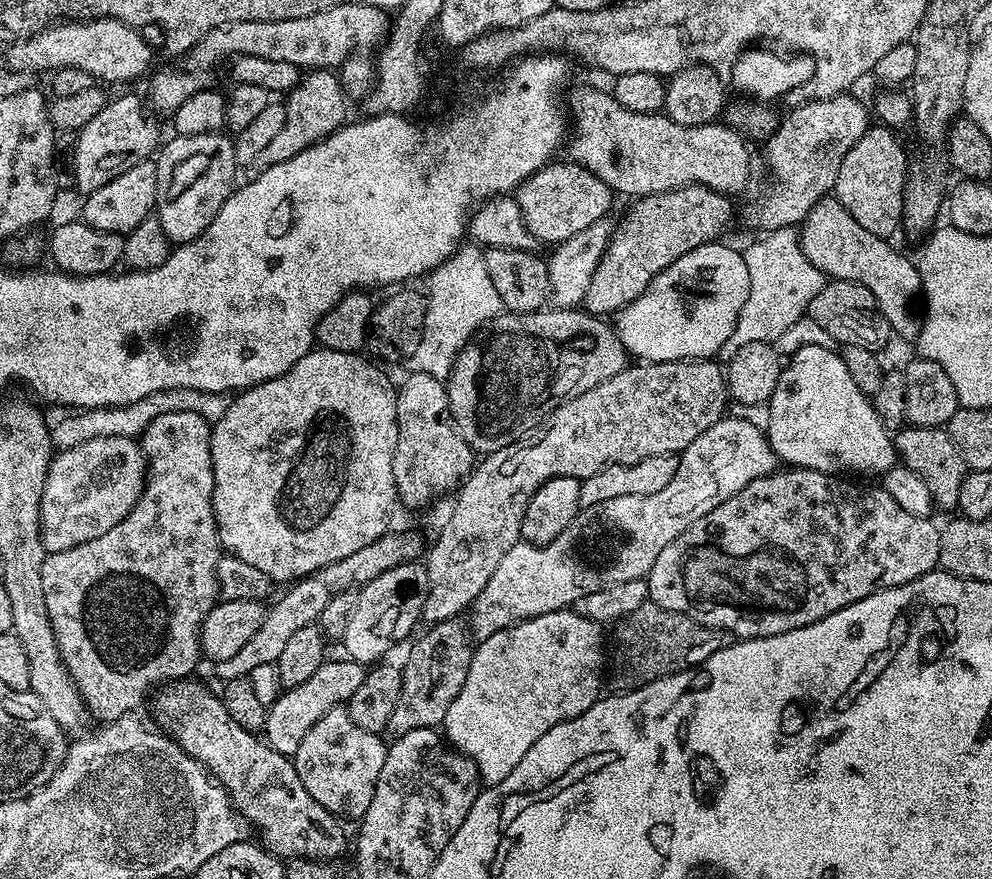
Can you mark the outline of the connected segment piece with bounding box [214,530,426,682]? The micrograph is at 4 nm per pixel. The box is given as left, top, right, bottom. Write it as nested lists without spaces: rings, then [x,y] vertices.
[[[389,530],[383,536],[379,536],[370,546],[362,546],[362,550],[354,550],[350,558],[342,558],[342,562],[334,562],[322,570],[312,573],[310,576],[303,576],[300,580],[291,585],[292,588],[273,608],[269,607],[264,616],[262,626],[234,654],[234,658],[215,661],[217,681],[233,680],[234,678],[248,677],[257,666],[275,664],[282,654],[282,649],[286,647],[286,641],[292,637],[297,630],[302,630],[302,626],[310,626],[319,621],[322,610],[326,610],[326,602],[343,592],[350,592],[359,589],[361,586],[370,583],[378,574],[390,570],[399,564],[411,564],[419,561],[426,552],[426,540],[420,536],[407,536],[404,532]]]

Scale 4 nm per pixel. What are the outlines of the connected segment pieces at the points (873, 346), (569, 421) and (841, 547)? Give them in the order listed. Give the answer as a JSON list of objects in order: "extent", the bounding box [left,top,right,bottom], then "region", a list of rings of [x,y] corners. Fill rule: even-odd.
[{"extent":[806,279,894,353],"region":[[[829,279],[824,288],[814,294],[814,302],[810,302],[806,314],[818,322],[818,326],[822,326],[822,330],[826,330],[826,334],[830,334],[830,338],[840,346],[866,346],[870,351],[879,353],[880,348],[886,347],[888,339],[894,336],[874,294],[858,282]]]},{"extent":[423,359,729,625],"region":[[[715,359],[636,362],[606,378],[606,382],[586,390],[586,394],[578,394],[573,400],[559,404],[548,415],[537,444],[529,448],[517,447],[504,455],[500,452],[487,453],[481,459],[484,461],[481,464],[479,461],[464,477],[455,493],[452,513],[440,528],[440,537],[433,544],[431,541],[427,549],[428,597],[424,603],[423,619],[428,620],[429,625],[441,624],[444,620],[457,619],[471,609],[478,594],[482,594],[482,586],[490,582],[490,574],[498,570],[498,562],[502,562],[506,550],[521,543],[522,514],[526,514],[526,506],[530,498],[534,498],[538,486],[550,482],[550,478],[563,476],[582,481],[590,474],[598,474],[598,470],[608,464],[633,464],[658,454],[676,456],[690,446],[698,434],[706,434],[714,422],[724,419],[724,407],[728,408],[729,404],[726,372]]]},{"extent":[646,467,940,640],"region":[[[789,467],[788,472],[777,470],[768,476],[754,478],[738,494],[726,498],[726,502],[719,504],[710,514],[698,518],[658,558],[654,558],[654,566],[646,577],[648,581],[648,599],[653,604],[662,606],[666,610],[674,610],[678,614],[686,614],[694,618],[694,622],[706,625],[707,628],[721,628],[724,632],[732,633],[736,638],[757,640],[774,634],[786,634],[790,630],[798,630],[807,624],[818,622],[870,594],[882,591],[883,588],[902,586],[922,574],[933,571],[940,562],[940,528],[932,525],[929,518],[918,518],[914,514],[902,510],[890,494],[882,486],[876,488],[863,488],[860,484],[851,484],[851,479],[841,478],[836,474],[815,472],[809,468]]]}]

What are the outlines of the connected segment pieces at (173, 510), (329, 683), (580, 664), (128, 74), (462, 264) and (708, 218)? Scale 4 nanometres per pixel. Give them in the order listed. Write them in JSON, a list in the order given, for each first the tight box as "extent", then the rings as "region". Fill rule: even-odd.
[{"extent":[42,410,222,722],"region":[[[182,410],[181,412],[167,412],[158,414],[154,422],[150,422],[142,433],[142,447],[145,456],[148,457],[148,479],[144,481],[144,489],[130,514],[114,526],[114,530],[106,530],[98,538],[90,538],[90,542],[82,542],[70,550],[61,552],[49,552],[42,562],[42,594],[46,594],[46,610],[50,614],[50,622],[54,630],[54,638],[58,644],[60,657],[68,672],[72,675],[72,681],[84,699],[84,707],[93,717],[100,722],[117,720],[120,716],[127,716],[137,711],[136,707],[144,700],[148,691],[159,689],[160,685],[173,680],[182,680],[193,675],[196,663],[202,660],[200,650],[200,627],[204,616],[210,614],[210,610],[218,603],[220,587],[216,581],[218,562],[222,555],[220,547],[220,535],[216,529],[214,518],[214,470],[210,458],[210,438],[212,437],[212,424],[206,418],[202,418],[200,412]]]},{"extent":[262,659,365,758],"region":[[[325,659],[324,664],[318,666],[318,670],[314,670],[314,674],[306,678],[306,682],[302,682],[302,686],[281,691],[280,697],[267,705],[262,729],[263,739],[274,750],[278,750],[278,754],[289,758],[295,757],[302,738],[306,738],[306,730],[310,730],[310,726],[314,726],[314,722],[322,718],[322,714],[347,705],[354,690],[362,686],[365,671],[365,665],[357,660]]]},{"extent":[443,610,606,785],"region":[[[561,610],[521,620],[475,645],[466,682],[462,682],[458,698],[454,698],[450,710],[446,710],[443,735],[461,756],[469,756],[485,785],[502,782],[546,730],[578,718],[601,699],[600,671],[603,668],[605,671],[606,632],[590,618],[579,616],[574,610]]]},{"extent":[7,20,154,81],"region":[[[82,20],[56,22],[46,34],[16,42],[8,52],[7,63],[16,70],[26,68],[77,68],[86,70],[93,81],[136,80],[152,64],[154,50],[140,36],[139,31],[121,20]],[[48,35],[48,36],[44,36]]]},{"extent":[407,242,503,381],"region":[[[472,242],[463,243],[454,255],[428,276],[427,311],[416,350],[407,357],[411,372],[430,374],[445,381],[452,372],[457,354],[473,336],[503,311],[503,304],[487,273],[483,249]]]},{"extent":[583,184,732,318],"region":[[[687,184],[672,192],[659,192],[642,196],[631,201],[628,213],[621,224],[615,225],[608,250],[602,254],[598,266],[594,270],[594,278],[590,278],[590,290],[586,290],[583,307],[593,316],[608,318],[619,313],[628,304],[634,304],[644,291],[652,287],[652,279],[659,272],[667,272],[671,264],[678,258],[687,256],[695,248],[711,245],[732,224],[732,204],[727,195],[710,190],[705,184]]]}]

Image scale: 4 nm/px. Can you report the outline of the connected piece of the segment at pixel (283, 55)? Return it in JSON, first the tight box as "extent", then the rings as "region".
{"extent":[151,2,390,113],"region":[[[342,2],[338,6],[310,14],[306,18],[230,22],[222,28],[206,33],[194,47],[189,49],[183,57],[184,68],[168,68],[153,78],[151,107],[157,113],[175,113],[176,108],[182,106],[186,98],[190,98],[190,94],[201,92],[213,83],[212,71],[215,70],[216,64],[237,56],[274,58],[274,62],[290,62],[302,70],[339,69],[357,49],[372,47],[375,49],[389,35],[390,16],[389,18],[388,16],[389,13],[382,8],[362,6],[359,2],[352,4]]]}

